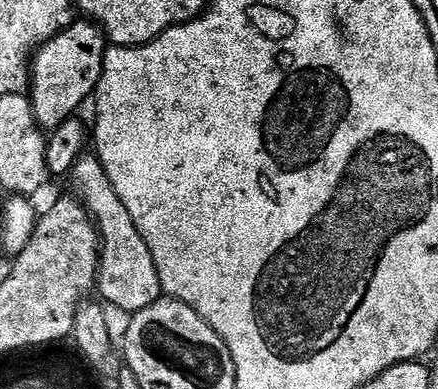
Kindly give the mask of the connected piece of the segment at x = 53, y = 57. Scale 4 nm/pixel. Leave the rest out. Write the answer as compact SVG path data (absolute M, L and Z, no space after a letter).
M74 20L64 31L37 49L31 61L31 81L27 97L33 104L33 115L42 131L52 132L55 128L59 128L59 124L63 124L68 118L72 118L78 113L77 109L88 98L90 101L96 95L105 63L106 49L105 33L101 31L101 27L97 23L88 20Z

